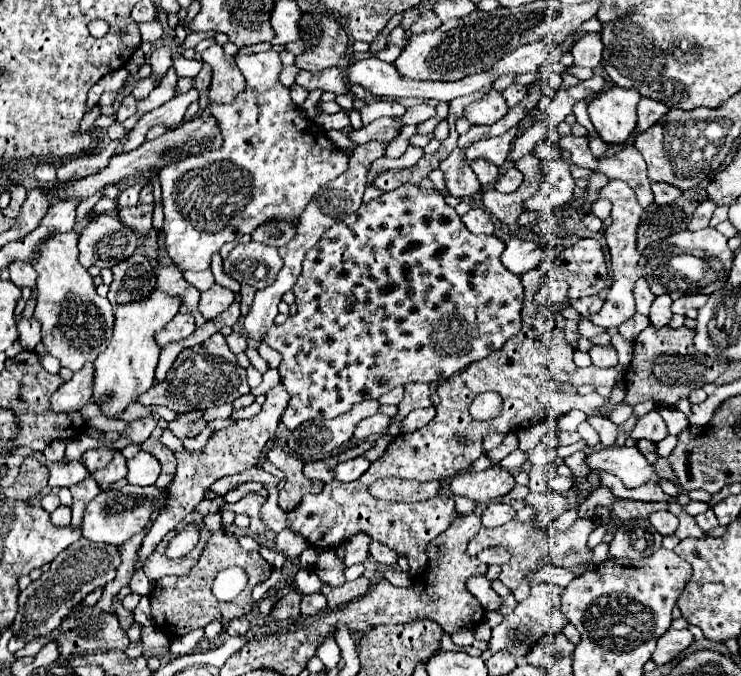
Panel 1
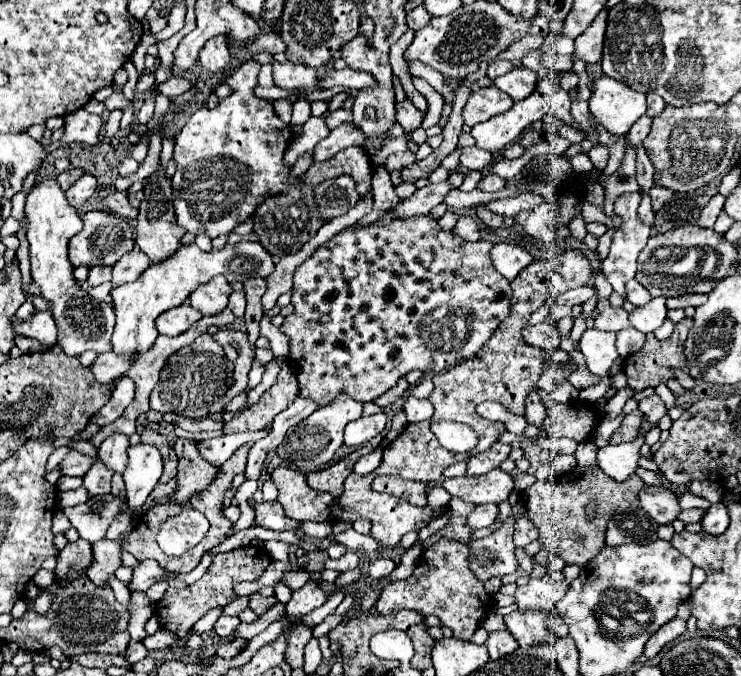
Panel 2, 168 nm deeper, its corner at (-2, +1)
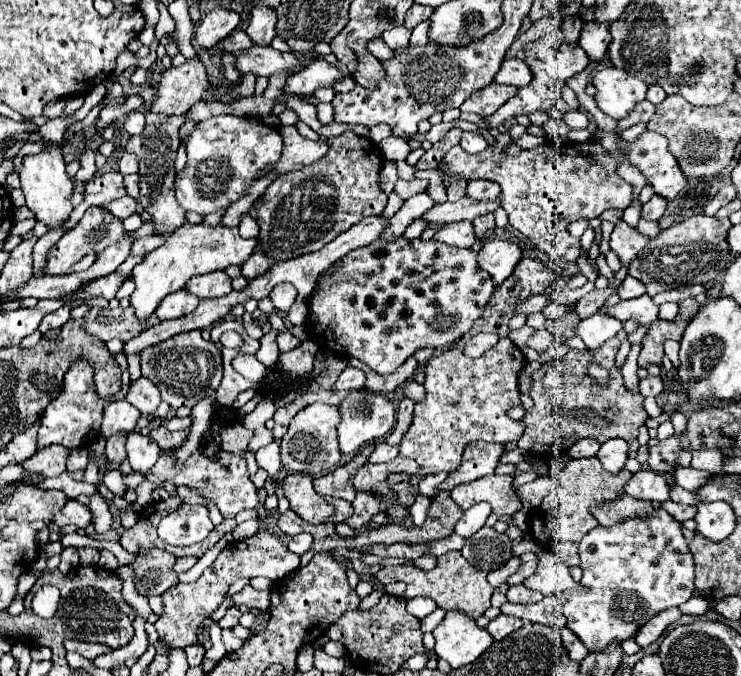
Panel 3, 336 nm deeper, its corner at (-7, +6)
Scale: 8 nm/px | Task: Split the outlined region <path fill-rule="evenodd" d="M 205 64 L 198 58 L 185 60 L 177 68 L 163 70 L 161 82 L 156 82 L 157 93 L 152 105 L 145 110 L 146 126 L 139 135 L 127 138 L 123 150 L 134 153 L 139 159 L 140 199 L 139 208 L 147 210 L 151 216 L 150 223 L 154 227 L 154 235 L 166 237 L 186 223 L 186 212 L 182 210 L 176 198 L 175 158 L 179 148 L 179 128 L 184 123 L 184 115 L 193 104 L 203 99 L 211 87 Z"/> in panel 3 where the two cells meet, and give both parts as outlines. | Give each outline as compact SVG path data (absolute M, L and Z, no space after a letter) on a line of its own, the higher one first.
M198 57L185 60L177 68L163 70L161 82L156 82L155 100L148 110L165 116L184 116L211 87L205 69Z
M145 110L146 126L139 135L127 138L123 150L134 153L139 159L140 199L139 208L147 210L151 216L154 235L166 237L186 223L186 212L182 210L176 198L175 158L179 148L179 128L184 123L184 116L165 116Z

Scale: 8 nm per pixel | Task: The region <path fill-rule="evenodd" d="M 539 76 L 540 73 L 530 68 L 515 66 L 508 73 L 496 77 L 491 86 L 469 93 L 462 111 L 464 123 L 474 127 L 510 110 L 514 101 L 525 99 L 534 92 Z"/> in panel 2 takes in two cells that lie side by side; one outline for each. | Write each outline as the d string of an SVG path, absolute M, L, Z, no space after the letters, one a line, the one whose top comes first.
M515 66L508 73L496 77L493 84L500 91L510 95L513 101L520 101L534 92L539 76L540 73L531 71L530 68Z
M492 84L469 93L468 100L463 107L462 118L466 125L474 127L478 123L488 121L488 119L510 110L513 104L514 101L510 95L500 91Z

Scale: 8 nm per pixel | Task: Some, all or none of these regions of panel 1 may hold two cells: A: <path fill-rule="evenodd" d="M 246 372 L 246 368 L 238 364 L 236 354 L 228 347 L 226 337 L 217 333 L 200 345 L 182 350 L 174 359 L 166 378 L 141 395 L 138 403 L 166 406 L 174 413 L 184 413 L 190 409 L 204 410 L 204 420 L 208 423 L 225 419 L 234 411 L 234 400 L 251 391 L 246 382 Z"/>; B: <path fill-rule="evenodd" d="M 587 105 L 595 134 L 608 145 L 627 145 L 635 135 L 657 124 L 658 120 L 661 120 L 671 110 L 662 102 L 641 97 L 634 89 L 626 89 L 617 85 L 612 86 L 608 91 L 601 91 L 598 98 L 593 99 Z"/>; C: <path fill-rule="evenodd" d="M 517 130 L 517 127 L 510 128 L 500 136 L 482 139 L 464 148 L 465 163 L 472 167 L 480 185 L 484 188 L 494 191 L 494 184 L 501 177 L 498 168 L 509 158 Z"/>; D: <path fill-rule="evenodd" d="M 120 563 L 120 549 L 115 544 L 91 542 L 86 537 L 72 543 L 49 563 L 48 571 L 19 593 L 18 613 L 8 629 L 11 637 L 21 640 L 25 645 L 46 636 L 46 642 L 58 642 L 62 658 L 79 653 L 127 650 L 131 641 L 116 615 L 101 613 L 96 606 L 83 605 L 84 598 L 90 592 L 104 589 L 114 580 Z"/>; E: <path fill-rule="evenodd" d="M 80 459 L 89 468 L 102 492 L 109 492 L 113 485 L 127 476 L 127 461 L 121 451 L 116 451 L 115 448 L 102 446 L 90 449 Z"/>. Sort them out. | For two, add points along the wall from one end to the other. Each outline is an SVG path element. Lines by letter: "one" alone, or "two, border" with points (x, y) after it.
A: two, border (232, 403), (220, 403), (207, 407), (204, 410)
B: two, border (641, 97), (636, 108), (635, 134)
C: two, border (469, 165), (473, 161), (483, 158), (498, 167)
D: two, border (82, 603), (78, 603), (57, 627), (45, 635)
E: two, border (117, 451), (106, 465), (91, 473)

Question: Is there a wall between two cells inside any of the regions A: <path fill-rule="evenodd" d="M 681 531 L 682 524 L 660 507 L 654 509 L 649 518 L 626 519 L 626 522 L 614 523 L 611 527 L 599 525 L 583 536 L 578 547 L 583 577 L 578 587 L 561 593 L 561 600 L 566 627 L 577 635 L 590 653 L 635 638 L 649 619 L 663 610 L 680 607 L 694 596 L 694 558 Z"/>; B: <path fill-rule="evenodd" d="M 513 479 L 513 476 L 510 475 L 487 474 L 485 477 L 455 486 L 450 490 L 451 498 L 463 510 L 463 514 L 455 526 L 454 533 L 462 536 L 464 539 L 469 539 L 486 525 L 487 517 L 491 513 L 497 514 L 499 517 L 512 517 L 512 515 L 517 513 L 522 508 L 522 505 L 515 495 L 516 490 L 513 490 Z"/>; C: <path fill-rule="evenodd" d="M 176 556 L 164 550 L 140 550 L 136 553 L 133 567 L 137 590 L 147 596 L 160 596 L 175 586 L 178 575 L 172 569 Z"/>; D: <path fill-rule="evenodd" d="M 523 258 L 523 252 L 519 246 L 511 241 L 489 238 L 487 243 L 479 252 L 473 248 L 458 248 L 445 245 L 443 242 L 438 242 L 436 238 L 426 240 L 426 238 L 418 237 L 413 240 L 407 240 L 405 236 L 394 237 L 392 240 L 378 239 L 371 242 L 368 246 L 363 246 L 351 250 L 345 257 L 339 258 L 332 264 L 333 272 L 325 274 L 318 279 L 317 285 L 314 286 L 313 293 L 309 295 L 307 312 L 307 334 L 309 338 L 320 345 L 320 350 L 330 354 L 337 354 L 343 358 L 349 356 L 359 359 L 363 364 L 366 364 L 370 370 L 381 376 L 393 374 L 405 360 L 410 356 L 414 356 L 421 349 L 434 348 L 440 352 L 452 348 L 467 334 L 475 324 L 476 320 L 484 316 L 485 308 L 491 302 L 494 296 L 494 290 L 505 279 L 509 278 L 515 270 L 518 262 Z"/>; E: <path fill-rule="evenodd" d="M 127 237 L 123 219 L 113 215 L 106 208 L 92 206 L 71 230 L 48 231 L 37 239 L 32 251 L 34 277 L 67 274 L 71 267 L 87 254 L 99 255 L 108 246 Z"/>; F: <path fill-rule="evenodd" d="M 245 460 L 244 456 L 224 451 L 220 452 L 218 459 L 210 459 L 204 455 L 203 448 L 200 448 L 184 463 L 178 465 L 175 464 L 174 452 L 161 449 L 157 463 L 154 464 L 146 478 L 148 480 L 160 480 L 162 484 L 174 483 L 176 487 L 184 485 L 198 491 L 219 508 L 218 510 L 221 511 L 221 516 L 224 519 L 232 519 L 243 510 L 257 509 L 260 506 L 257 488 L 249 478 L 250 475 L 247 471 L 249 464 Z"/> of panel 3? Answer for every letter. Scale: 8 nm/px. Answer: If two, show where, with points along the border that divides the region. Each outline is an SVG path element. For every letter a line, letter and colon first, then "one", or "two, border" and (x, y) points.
A: one
B: two, border (463, 511), (474, 503), (485, 501), (492, 512)
C: one
D: two, border (479, 252), (479, 264), (489, 274), (489, 277), (496, 286)
E: two, border (64, 232), (48, 250), (43, 269), (44, 274)
F: one

